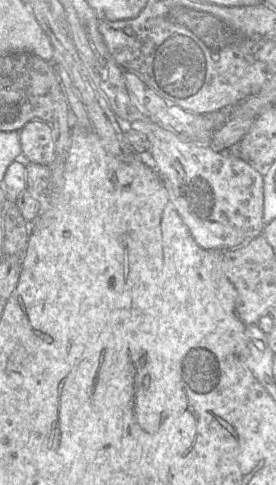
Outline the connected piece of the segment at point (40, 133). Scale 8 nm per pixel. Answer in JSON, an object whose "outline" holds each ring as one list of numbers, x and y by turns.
{"outline":[[35,119,20,130,22,160,50,166,54,160,55,143,50,123]]}

